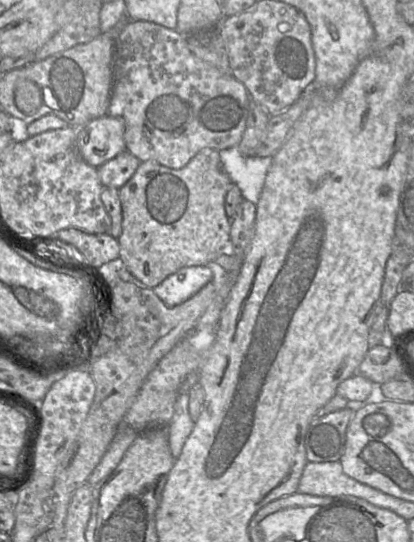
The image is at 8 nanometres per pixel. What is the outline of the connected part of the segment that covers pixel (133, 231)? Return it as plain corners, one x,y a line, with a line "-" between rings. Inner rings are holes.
205,148
181,169
172,169
156,161
140,163
131,179
119,189
122,207
122,233
118,238
119,259
126,269
149,288
159,285
183,267
211,264
229,249
231,219
226,215
225,198
232,185
223,172
219,151

